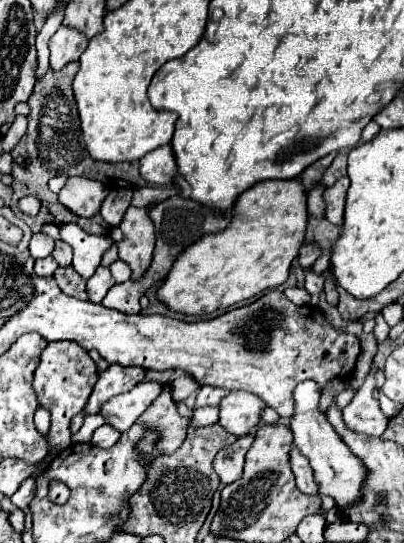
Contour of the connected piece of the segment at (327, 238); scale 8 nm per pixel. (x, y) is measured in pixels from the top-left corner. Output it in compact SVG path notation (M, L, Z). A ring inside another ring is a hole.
M309 214L309 228L307 228L307 244L317 244L321 248L321 256L314 263L314 273L322 273L330 266L331 244L337 240L341 226L329 224L325 218L315 218Z

